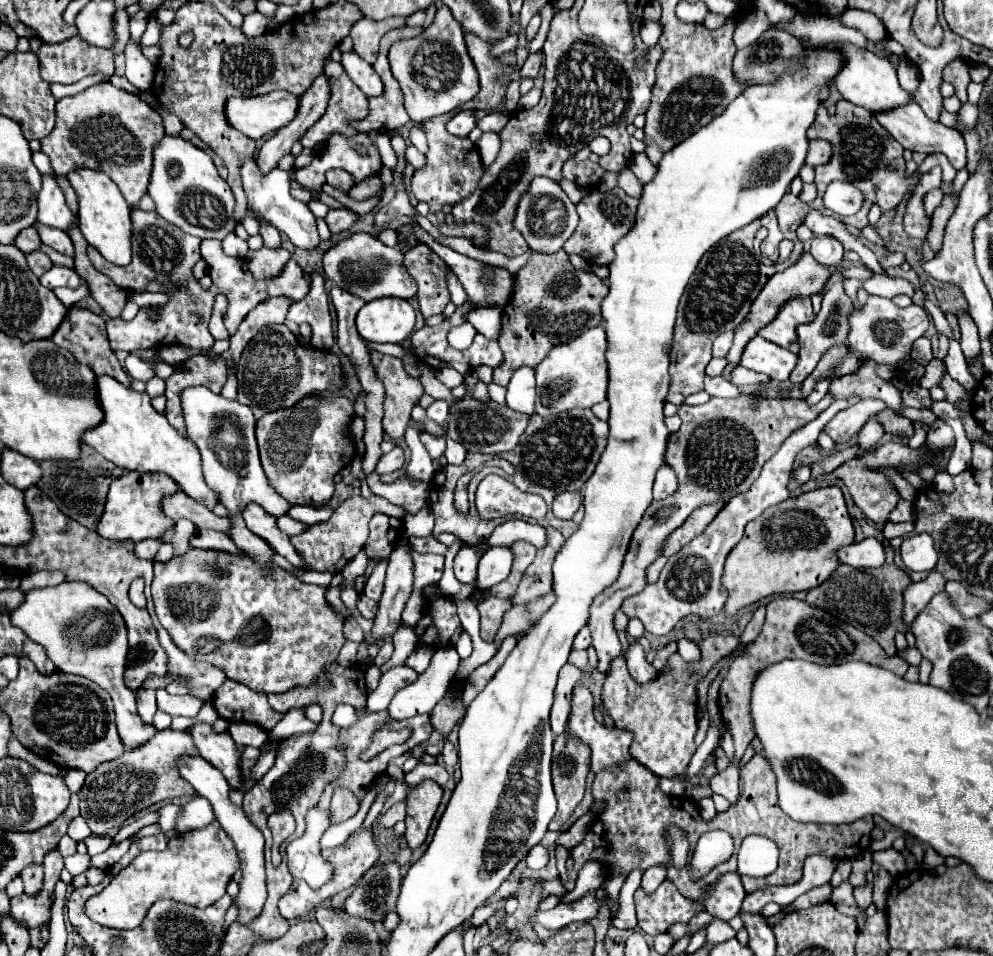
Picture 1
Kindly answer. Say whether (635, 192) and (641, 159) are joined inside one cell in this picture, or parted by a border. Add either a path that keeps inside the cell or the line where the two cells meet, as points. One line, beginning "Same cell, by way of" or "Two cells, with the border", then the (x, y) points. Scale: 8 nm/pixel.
Two cells, with the border (628, 167), (641, 181), (643, 181), (645, 185)

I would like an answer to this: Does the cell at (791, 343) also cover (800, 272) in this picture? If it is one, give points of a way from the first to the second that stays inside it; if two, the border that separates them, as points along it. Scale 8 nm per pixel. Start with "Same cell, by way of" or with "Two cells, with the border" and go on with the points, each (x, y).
Two cells, with the border (757, 335), (760, 328), (763, 328), (776, 317), (780, 306), (786, 300), (796, 296), (811, 297)

